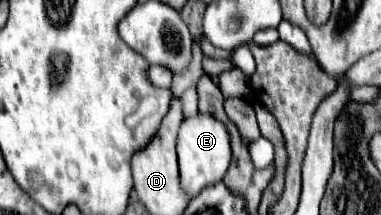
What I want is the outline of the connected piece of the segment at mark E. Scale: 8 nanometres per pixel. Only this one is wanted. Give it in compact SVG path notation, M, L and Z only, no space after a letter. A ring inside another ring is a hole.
M194 115L188 117L178 133L178 163L180 163L180 183L190 197L196 197L204 187L216 185L222 181L232 159L230 133L222 121L216 121L212 115Z

